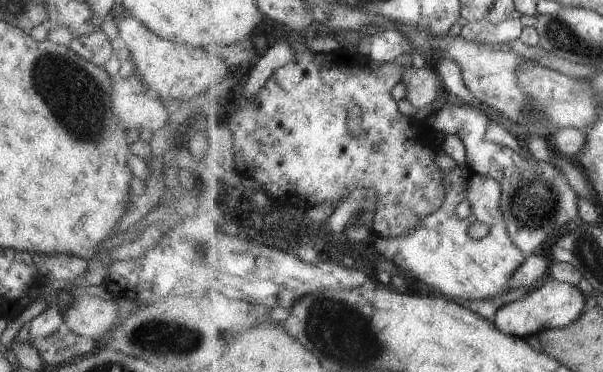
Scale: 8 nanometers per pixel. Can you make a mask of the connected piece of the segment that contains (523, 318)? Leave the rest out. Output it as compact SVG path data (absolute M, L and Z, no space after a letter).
M549 277L525 298L500 308L494 322L507 334L526 339L533 335L539 336L545 329L559 329L572 325L572 322L577 322L582 317L585 308L587 308L587 298L578 285Z

